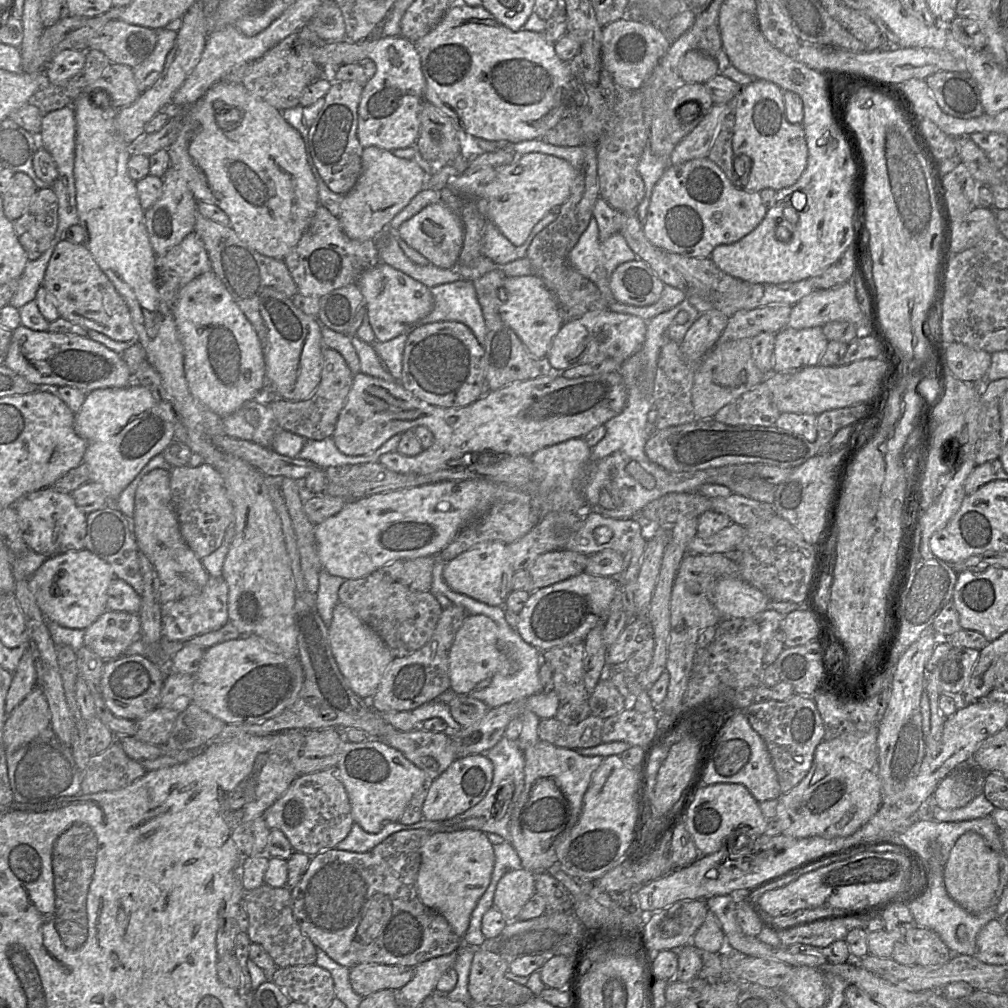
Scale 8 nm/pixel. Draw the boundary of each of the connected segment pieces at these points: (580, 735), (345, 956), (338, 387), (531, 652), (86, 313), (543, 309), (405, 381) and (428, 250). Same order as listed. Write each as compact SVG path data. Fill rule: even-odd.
M591 714L575 725L566 725L555 717L540 719L538 739L566 749L591 748L602 743L603 723L602 718Z
M410 829L393 833L372 850L363 853L338 850L321 851L311 857L309 866L299 883L291 891L293 915L304 935L316 948L322 949L336 963L352 968L360 963L379 963L415 967L442 955L450 954L463 945L463 937L456 935L447 920L438 912L425 906L418 897L416 880L421 864L421 846L432 832ZM377 893L386 895L392 903L389 921L378 937L369 944L355 940L356 930L366 911L367 902Z
M324 348L322 353L321 381L314 393L306 400L290 401L271 397L266 401L278 426L308 440L323 440L331 437L341 409L352 386L353 374L344 358L335 350Z
M437 558L437 561L432 571L432 593L441 593L448 597L448 599L455 605L461 606L467 610L469 614L485 615L492 619L498 627L499 647L507 654L510 660L515 664L515 671L512 674L495 674L489 678L488 686L473 690L470 694L471 697L484 702L489 708L501 706L512 701L522 700L528 696L537 694L542 691L542 685L539 679L539 668L541 665L541 651L532 645L526 643L518 634L515 628L511 627L504 615L503 606L490 606L474 598L466 596L461 593L453 591L444 581L443 568L444 561Z
M66 239L60 241L49 260L43 286L54 299L60 318L102 333L114 341L136 341L136 329L125 300L100 269L85 244L75 244Z
M534 275L508 276L498 291L498 298L502 321L515 332L531 356L545 358L563 321L554 297L543 281Z
M456 321L432 322L409 333L399 383L427 404L442 408L464 407L481 397L486 368L484 348L466 325Z
M442 202L430 204L403 222L396 234L411 248L424 256L433 266L441 269L456 269L463 246L464 228L457 213Z

